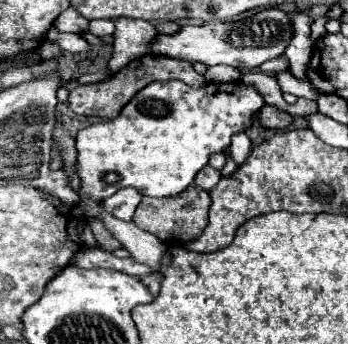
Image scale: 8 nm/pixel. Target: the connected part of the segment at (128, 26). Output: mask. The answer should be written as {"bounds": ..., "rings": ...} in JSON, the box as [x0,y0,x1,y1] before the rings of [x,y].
{"bounds":[108,17,156,75],"rings":[[[120,17],[114,31],[114,53],[108,61],[110,75],[118,73],[118,69],[126,67],[134,57],[142,57],[148,51],[150,41],[156,37],[156,29],[152,23],[144,19],[128,19]]]}

